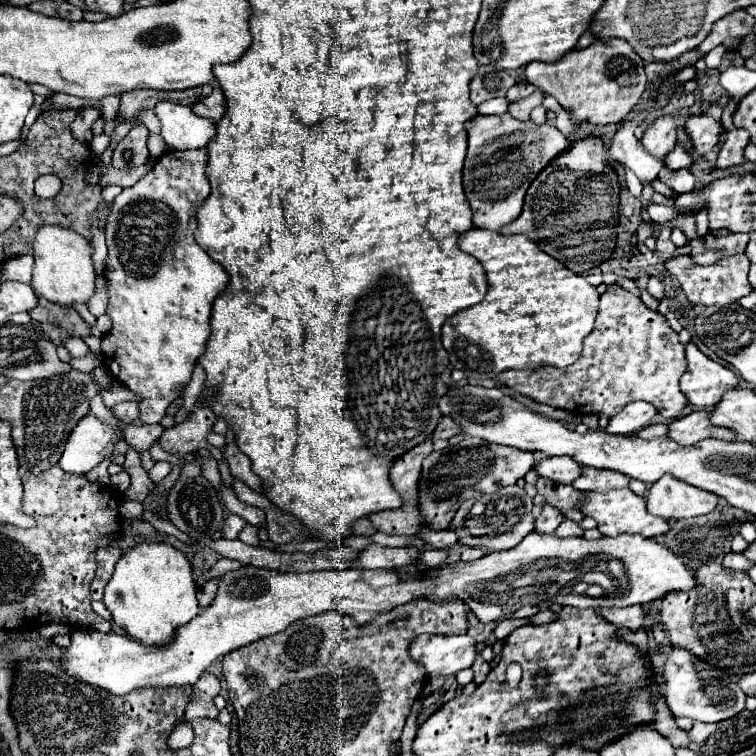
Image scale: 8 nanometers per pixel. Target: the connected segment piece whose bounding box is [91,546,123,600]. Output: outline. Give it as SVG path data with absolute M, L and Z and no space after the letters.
M99 548L97 550L97 576L91 582L91 598L93 600L103 600L103 588L107 586L111 574L113 574L113 566L117 562L117 558L121 558L123 550L121 548Z

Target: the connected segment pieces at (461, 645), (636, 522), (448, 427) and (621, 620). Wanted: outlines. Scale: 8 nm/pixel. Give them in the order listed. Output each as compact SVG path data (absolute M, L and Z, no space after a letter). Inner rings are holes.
M421 634L419 638L415 638L409 646L409 654L415 662L419 662L419 666L425 668L427 676L451 676L457 674L463 668L471 668L473 660L475 660L475 638L469 634L463 636L435 636L435 634Z
M629 488L623 490L611 490L607 494L593 494L593 492L583 492L583 498L579 500L579 510L585 516L591 516L597 522L597 528L605 536L617 536L617 534L641 534L647 538L653 538L657 534L667 532L671 526L665 518L653 516L645 508L645 498L633 494Z
M443 416L443 418L439 420L439 424L437 424L437 428L433 430L431 438L451 438L451 436L455 436L455 434L459 434L459 432L461 432L459 424L453 422L451 418Z
M627 606L627 608L601 608L601 616L615 624L615 626L625 626L629 630L639 630L645 628L645 610L641 606Z

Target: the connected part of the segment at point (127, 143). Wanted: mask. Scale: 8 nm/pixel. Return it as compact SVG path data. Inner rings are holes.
M133 126L129 134L117 144L113 152L113 166L119 170L131 168L131 166L141 166L147 162L149 152L147 152L147 128L145 126Z

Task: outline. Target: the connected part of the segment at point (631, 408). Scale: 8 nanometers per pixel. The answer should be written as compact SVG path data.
M631 402L609 420L607 432L623 434L623 436L635 434L637 430L647 426L655 414L657 414L655 406L651 406L649 402Z

